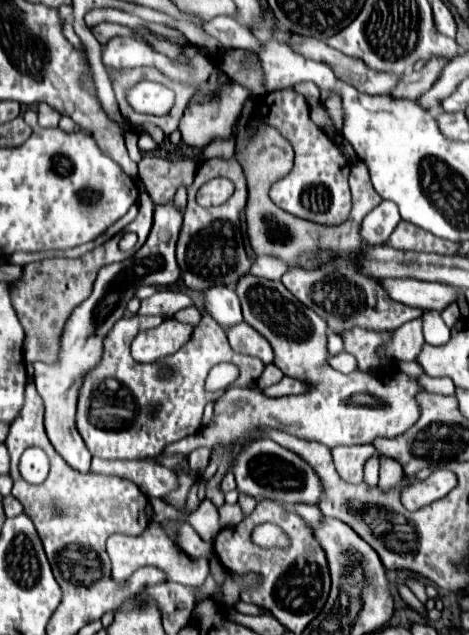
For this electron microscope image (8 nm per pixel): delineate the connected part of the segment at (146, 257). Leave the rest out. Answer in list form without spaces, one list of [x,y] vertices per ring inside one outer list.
[[[173,204],[157,206],[153,228],[143,248],[133,258],[103,266],[99,270],[91,296],[73,310],[71,318],[65,324],[65,332],[61,336],[59,362],[53,366],[47,366],[41,362],[33,364],[35,368],[33,382],[37,386],[39,396],[45,402],[47,436],[53,448],[57,450],[57,454],[77,472],[89,472],[89,464],[91,464],[91,454],[87,452],[83,438],[75,428],[77,394],[83,382],[83,374],[89,372],[101,360],[103,338],[113,328],[113,324],[125,314],[127,302],[135,296],[135,290],[139,286],[171,286],[179,280],[181,270],[175,260],[175,244],[181,230],[181,218],[183,218],[183,212],[177,206]]]

